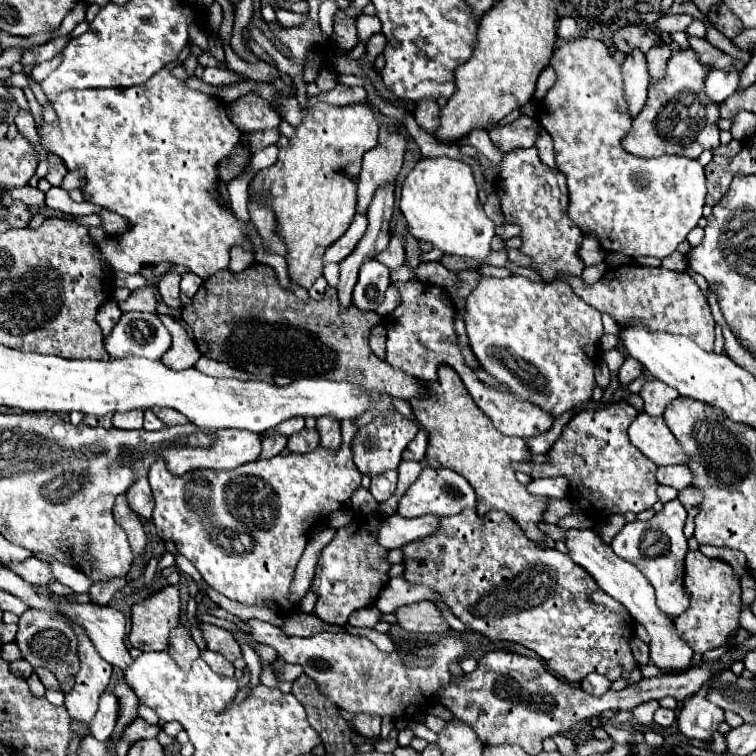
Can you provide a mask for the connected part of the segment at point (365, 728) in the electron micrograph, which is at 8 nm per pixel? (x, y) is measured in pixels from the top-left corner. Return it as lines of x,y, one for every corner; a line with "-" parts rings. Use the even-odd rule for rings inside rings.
356,714
354,716
354,728
356,728
356,732
360,732
366,738
378,738
380,736
380,718

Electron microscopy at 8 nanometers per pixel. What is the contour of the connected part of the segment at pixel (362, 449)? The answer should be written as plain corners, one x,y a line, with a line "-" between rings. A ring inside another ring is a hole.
396,410
392,416
384,416
380,420
374,418
370,424
362,426
354,438
352,452
354,452
356,468
366,476
376,476
386,470
396,470
402,460
402,452
404,452
406,444
410,444
410,440
414,438
414,434
418,430
420,430
420,424
416,420
410,420

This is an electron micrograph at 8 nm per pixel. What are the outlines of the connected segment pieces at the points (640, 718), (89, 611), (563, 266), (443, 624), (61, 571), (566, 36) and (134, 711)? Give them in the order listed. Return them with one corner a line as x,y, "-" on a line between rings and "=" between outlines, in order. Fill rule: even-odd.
648,700
646,704
640,704
638,708
634,708
634,718
638,724
650,724
652,722
652,716
656,712
660,704
656,700
=
64,596
58,598
58,604
68,618
78,622
88,632
92,644
106,662
122,670
132,664
132,656
128,654
128,648
124,644
126,620
120,610
114,610
110,606
74,604
=
520,148
516,152
504,154
500,162
500,174
494,182
494,192
500,198
500,210
508,224
520,226
522,246
518,248
532,260
532,268
540,274
544,282
556,280
558,274
564,276
580,276
584,270
584,262
578,254
584,234
574,228
572,220
566,216
568,208
568,188
566,178
560,172
546,168
538,158
536,148
=
428,600
398,608
396,616
398,616
398,624
408,632
442,634
448,630
448,622
444,620
442,610
=
52,560
52,562
48,562
48,566
50,566
50,572
52,572
54,580
68,586
74,594
82,594
92,586
90,580
86,580
86,576
82,576
82,572
74,570
74,568
66,566
66,564
60,564
60,562
=
564,16
564,18
560,20
558,38
560,38
560,40
572,40
572,38
576,36
576,32
578,32
578,28
576,28
576,22
574,22
574,18
570,18
570,16
=
118,680
118,684
114,686
114,696
118,696
118,720
116,720
116,728
112,732
110,740
118,740
118,736
124,732
124,728
134,722
134,718
138,718
138,706
140,700
138,696
132,692
132,688
126,684
126,680

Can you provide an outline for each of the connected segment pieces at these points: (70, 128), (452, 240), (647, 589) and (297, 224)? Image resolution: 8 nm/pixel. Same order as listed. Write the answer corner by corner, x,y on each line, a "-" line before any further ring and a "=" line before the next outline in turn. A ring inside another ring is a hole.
162,68
142,86
60,92
52,108
58,114
58,124
42,126
42,146
60,156
68,170
86,170
86,186
82,186
86,200
118,212
132,222
128,232
96,242
104,260
116,272
138,274
146,264
170,262
188,268
200,278
208,278
228,268
230,248
234,244
254,250
242,234
244,222
214,202
214,188
218,186
216,166
230,156
242,136
228,120
224,104
218,98
190,90
182,80
174,78
170,70
=
422,158
402,184
400,210
416,240
424,240
446,254
474,258
478,264
490,254
494,222
478,202
472,168
452,158
=
566,530
564,544
568,548
568,556
576,564
580,564
584,570
588,570
592,574
592,578
598,582
598,586
606,594
610,594
614,600
618,600
620,604
624,604
624,608
630,612
630,616
648,630
648,634
650,634
650,660
664,674
670,674
672,670
684,670
684,668
688,668
694,652
678,636
672,620
668,616
662,616
662,612
658,610
658,606
654,602
656,600
654,588
646,580
646,576
642,576
642,572
638,572
638,568
634,568
634,564
618,558
614,554
614,550
608,544
604,544
592,530
=
320,102
306,112
304,122
296,128
296,138
292,138
290,144
280,150
278,162
266,170
260,170
250,182
250,198
266,198
274,212
278,234
286,244
286,264
290,280
306,290
316,282
316,278
322,276
322,254
346,232
350,220
356,214
356,186
362,168
362,154
378,144
380,122
382,118
376,120
368,104
336,108

